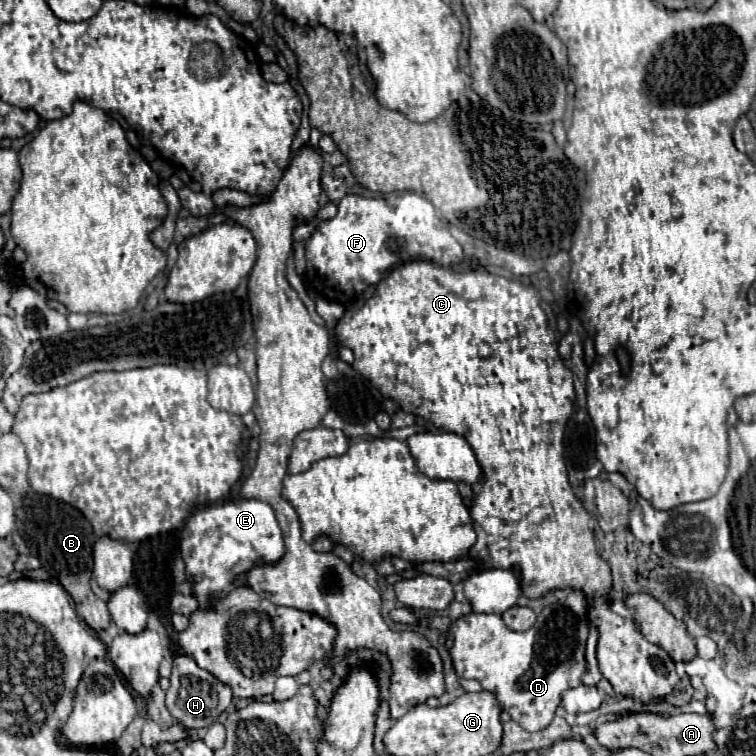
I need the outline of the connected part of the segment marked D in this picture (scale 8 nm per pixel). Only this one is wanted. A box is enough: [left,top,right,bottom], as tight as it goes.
[450,592,588,732]

